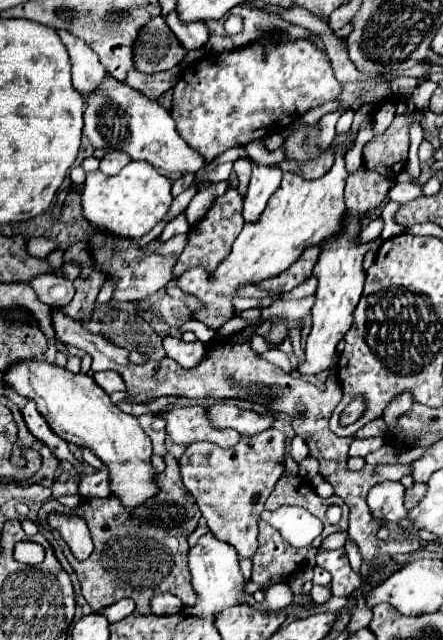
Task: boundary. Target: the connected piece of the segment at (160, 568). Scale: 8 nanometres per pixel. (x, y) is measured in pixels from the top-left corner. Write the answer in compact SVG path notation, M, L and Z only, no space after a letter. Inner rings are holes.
M165 454L163 460L167 466L155 476L159 492L141 506L127 510L117 496L81 498L79 506L67 508L65 512L83 516L91 528L95 550L87 560L77 560L63 542L61 546L79 576L87 604L95 612L121 598L133 598L137 604L135 612L151 614L151 598L163 592L175 594L185 606L193 606L197 602L197 592L191 586L191 572L187 564L187 538L197 528L201 510L195 506L195 498L181 482L179 462L171 454ZM165 502L179 506L163 506Z

